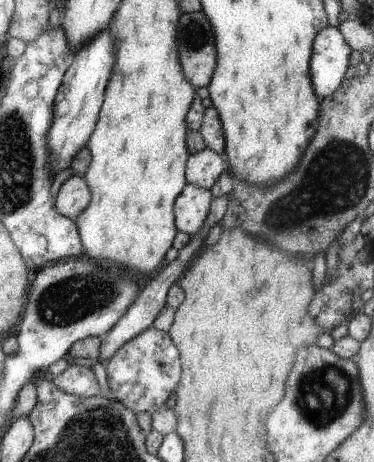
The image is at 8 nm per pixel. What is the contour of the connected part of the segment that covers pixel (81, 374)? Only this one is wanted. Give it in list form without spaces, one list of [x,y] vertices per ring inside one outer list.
[[[69,364],[52,382],[69,395],[93,397],[98,394],[98,384],[89,367]]]

